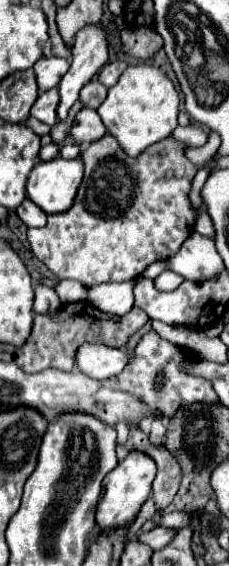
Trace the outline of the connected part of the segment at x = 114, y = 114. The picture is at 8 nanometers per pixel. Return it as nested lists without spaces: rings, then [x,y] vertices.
[[[135,65],[127,67],[119,81],[109,87],[105,101],[97,109],[107,133],[111,133],[117,143],[127,151],[127,155],[135,157],[145,147],[169,137],[177,127],[179,115],[179,95],[171,79],[153,65]]]

